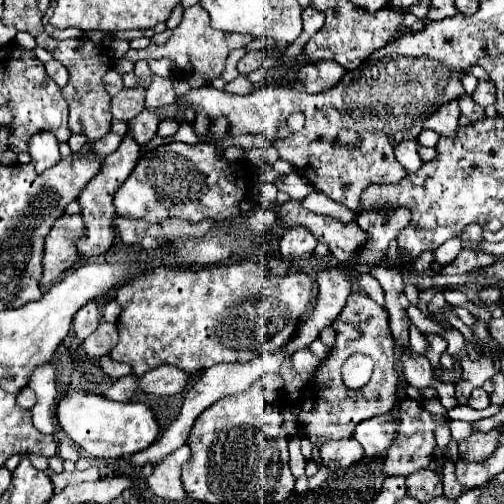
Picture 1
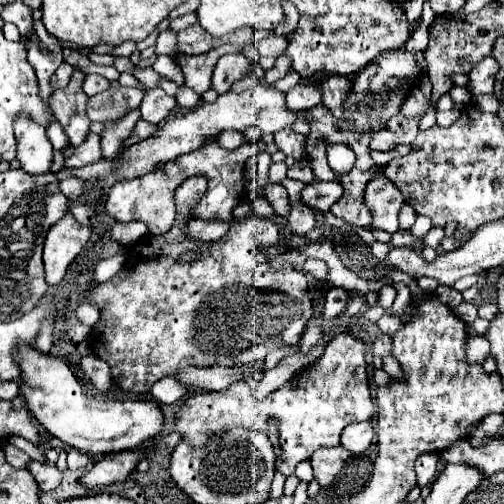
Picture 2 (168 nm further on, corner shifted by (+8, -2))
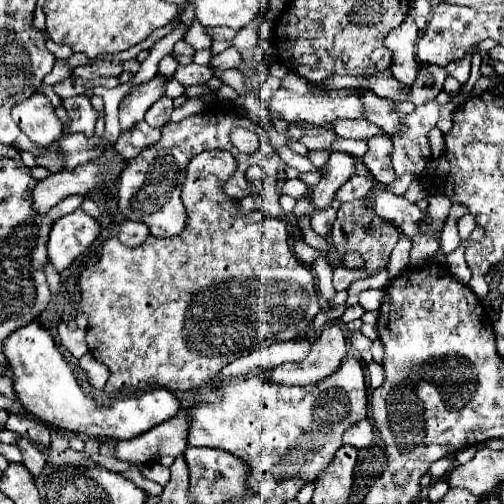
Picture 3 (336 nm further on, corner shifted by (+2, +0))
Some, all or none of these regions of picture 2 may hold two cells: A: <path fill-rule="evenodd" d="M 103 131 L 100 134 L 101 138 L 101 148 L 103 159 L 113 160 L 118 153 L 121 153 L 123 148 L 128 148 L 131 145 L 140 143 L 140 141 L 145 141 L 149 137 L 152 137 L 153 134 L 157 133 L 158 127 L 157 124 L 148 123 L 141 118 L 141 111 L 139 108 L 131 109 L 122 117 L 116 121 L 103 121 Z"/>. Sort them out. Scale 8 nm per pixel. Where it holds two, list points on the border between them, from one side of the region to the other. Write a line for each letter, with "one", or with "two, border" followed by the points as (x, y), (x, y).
A: two, border (141, 118), (124, 139), (123, 147)

